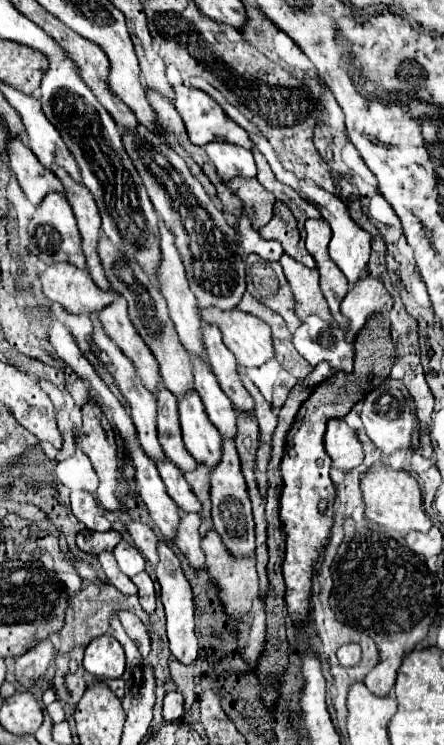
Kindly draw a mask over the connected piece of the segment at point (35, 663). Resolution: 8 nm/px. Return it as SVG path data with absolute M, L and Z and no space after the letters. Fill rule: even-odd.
M48 640L40 642L36 648L16 658L16 680L20 680L24 688L32 686L34 680L52 666L54 658L56 658L54 644Z

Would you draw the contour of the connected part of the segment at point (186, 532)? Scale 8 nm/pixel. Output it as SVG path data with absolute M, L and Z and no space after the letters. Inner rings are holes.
M184 512L174 538L174 544L180 548L180 552L190 560L190 566L196 570L204 566L204 552L200 544L202 538L198 534L198 528L200 528L200 516L196 512Z

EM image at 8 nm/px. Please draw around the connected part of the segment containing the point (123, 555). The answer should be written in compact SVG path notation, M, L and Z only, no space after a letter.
M122 540L122 542L116 544L114 556L116 556L120 572L124 572L128 578L134 578L146 566L146 560L142 558L142 554L132 544L128 544L126 540Z

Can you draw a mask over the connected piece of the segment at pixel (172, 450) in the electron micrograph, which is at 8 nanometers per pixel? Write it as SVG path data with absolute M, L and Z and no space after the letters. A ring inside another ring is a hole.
M158 388L156 392L158 402L158 440L164 448L166 458L170 458L180 470L194 470L196 460L186 452L186 446L182 444L182 432L178 424L178 404L176 396L168 388Z

